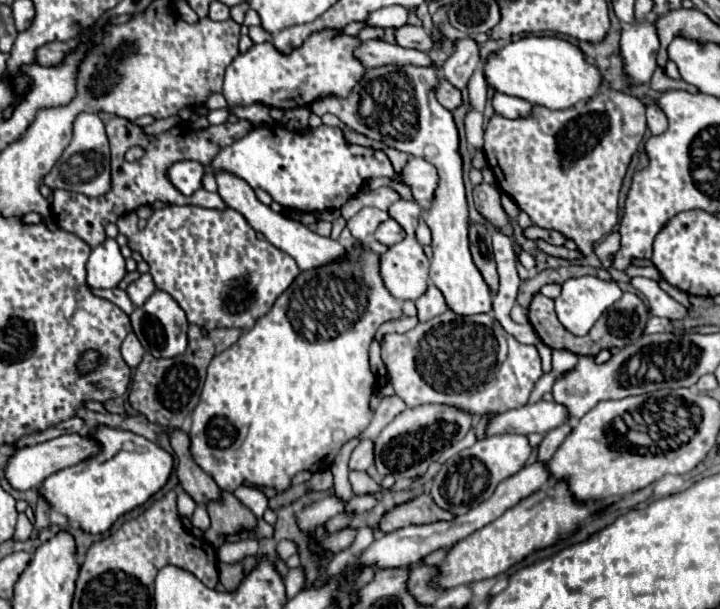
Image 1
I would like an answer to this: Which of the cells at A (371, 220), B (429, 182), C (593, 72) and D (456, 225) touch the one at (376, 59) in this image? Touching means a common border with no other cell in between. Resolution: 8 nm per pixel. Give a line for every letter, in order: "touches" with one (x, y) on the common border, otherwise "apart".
A: apart
B: apart
C: apart
D: touches (402, 65)

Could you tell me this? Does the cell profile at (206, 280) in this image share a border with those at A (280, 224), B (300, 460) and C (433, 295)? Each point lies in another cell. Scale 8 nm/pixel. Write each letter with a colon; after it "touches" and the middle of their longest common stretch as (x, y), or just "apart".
A: touches (284, 252)
B: touches (273, 304)
C: apart

